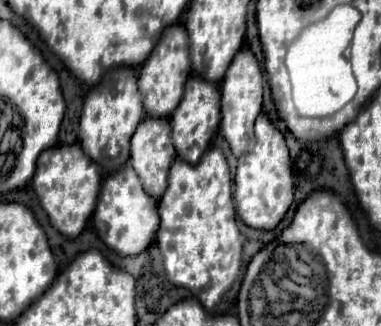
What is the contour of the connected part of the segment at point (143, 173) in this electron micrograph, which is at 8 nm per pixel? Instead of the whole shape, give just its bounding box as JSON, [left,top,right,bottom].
[130,117,176,201]

